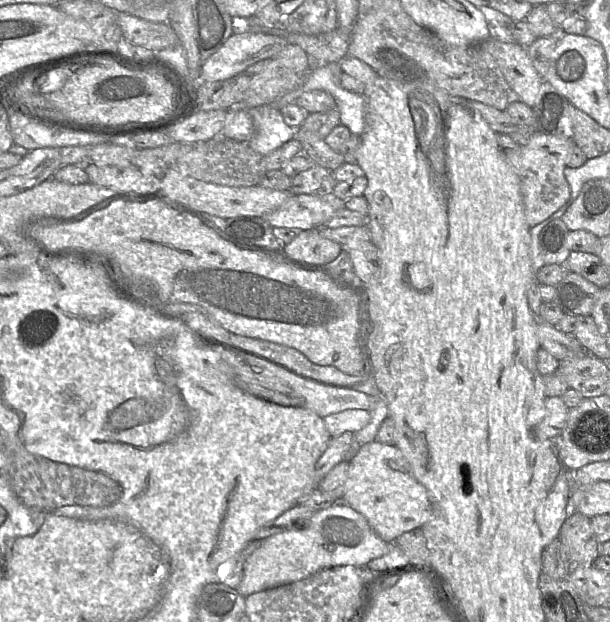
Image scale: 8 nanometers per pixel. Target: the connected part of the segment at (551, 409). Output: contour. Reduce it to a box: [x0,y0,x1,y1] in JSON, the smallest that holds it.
[533,396,569,440]

